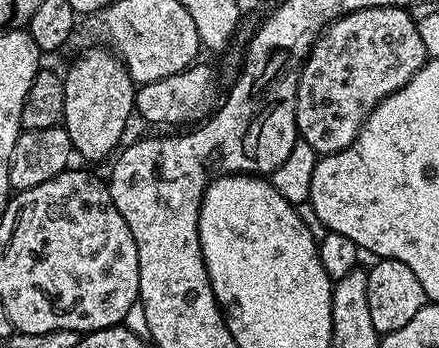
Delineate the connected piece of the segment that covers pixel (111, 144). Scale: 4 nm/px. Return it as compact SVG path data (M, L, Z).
M106 46L88 47L72 62L71 69L65 72L63 85L65 114L61 126L69 134L72 149L87 160L103 160L107 155L110 157L120 147L119 139L136 111L137 85L123 61Z

